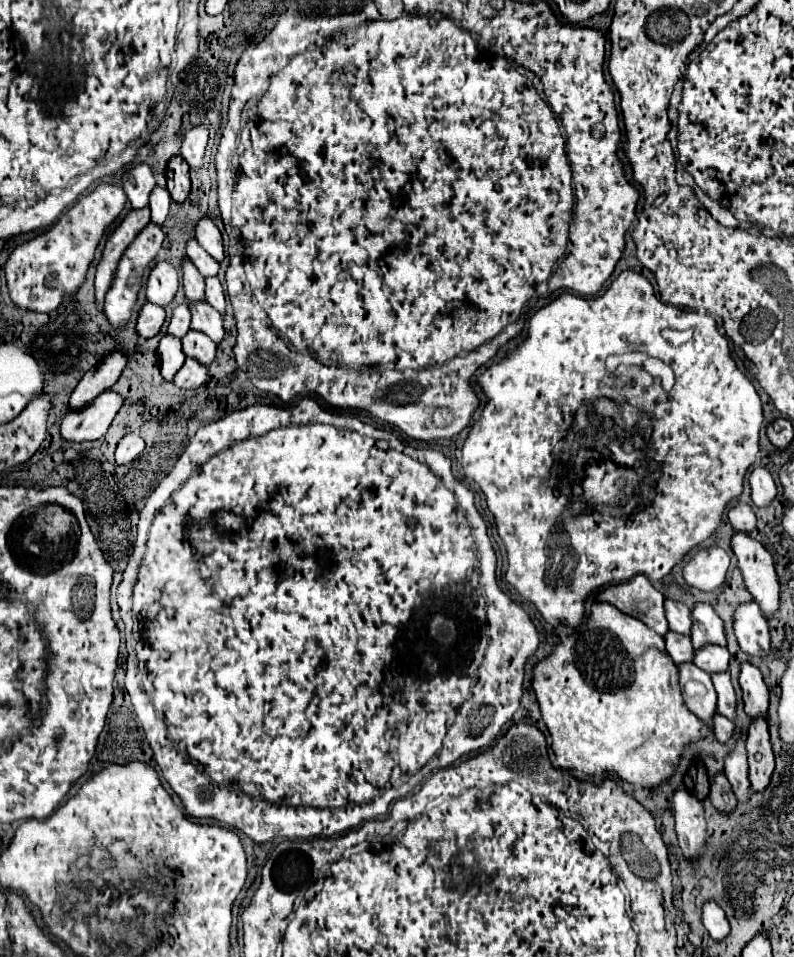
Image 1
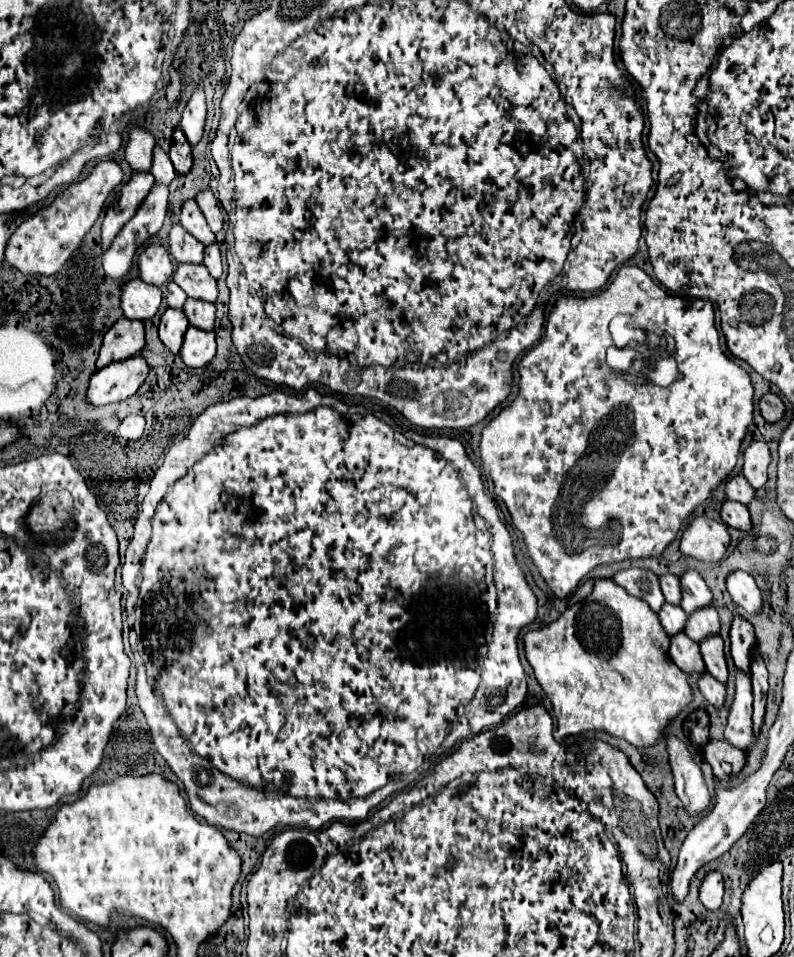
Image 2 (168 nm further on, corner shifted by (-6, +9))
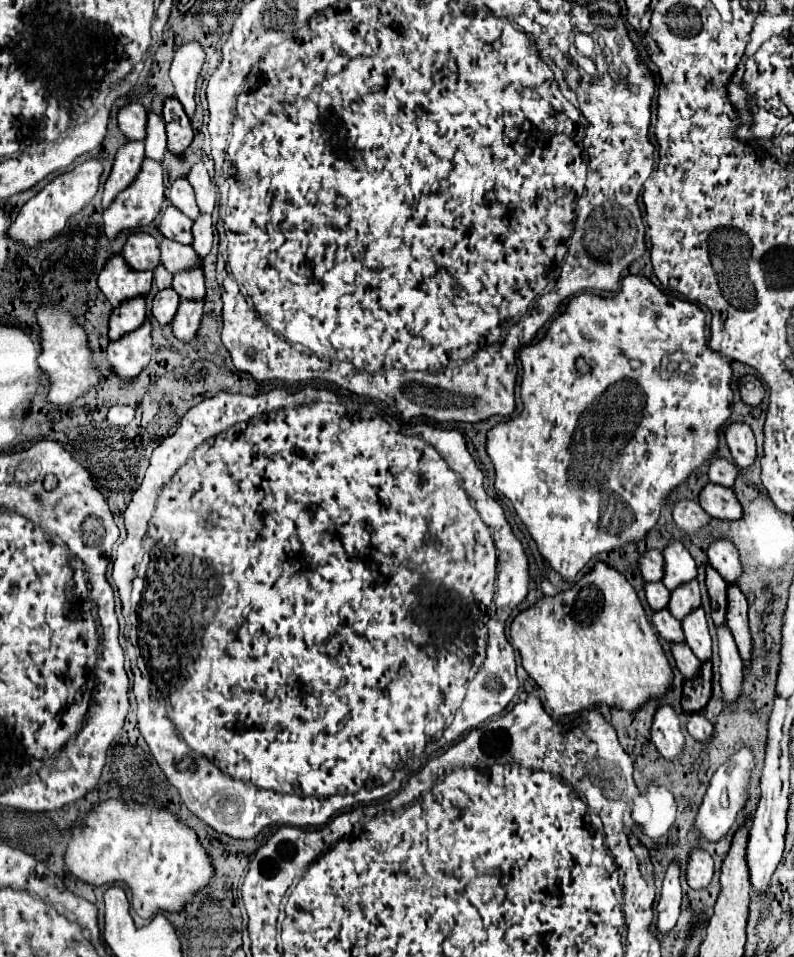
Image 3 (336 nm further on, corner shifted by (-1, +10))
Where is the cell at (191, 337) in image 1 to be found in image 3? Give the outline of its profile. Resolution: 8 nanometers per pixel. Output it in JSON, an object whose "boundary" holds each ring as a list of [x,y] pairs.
{"boundary":[[[191,268],[191,272],[175,272],[173,288],[179,292],[181,298],[189,298],[189,300],[205,298],[203,268]]]}

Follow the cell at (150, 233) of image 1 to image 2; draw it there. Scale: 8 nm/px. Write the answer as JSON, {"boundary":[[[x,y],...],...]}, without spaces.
{"boundary":[[[154,185],[152,191],[148,193],[148,197],[144,199],[142,207],[138,209],[138,213],[124,225],[124,229],[112,241],[110,249],[102,255],[102,265],[104,265],[104,271],[108,273],[108,277],[112,277],[116,281],[124,281],[126,279],[126,275],[128,275],[132,263],[134,263],[134,255],[136,255],[138,247],[160,231],[160,227],[162,227],[162,223],[166,219],[166,213],[168,213],[168,187]]]}

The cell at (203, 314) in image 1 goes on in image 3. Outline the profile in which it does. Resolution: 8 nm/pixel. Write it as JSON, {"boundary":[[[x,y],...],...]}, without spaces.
{"boundary":[[[163,238],[159,242],[159,250],[161,250],[161,262],[171,274],[195,268],[199,264],[199,256],[189,244],[179,244],[175,240]]]}

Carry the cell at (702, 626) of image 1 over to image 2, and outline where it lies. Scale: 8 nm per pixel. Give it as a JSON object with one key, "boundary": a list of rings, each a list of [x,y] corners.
{"boundary":[[[686,571],[682,577],[682,603],[686,615],[692,615],[696,609],[704,605],[712,605],[712,591],[708,589],[706,581],[698,575],[698,571]]]}

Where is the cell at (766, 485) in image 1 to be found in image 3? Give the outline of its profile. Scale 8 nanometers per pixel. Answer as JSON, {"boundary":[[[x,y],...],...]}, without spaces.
{"boundary":[[[729,422],[725,428],[725,442],[737,466],[747,468],[755,460],[755,436],[745,422]]]}

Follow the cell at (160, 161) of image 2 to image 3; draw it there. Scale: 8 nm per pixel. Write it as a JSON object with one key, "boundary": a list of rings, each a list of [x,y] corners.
{"boundary":[[[157,112],[147,114],[147,136],[145,136],[145,156],[161,162],[167,150],[165,120]]]}

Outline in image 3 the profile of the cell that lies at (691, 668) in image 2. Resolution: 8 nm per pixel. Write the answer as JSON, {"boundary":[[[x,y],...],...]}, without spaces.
{"boundary":[[[663,610],[663,612],[653,612],[653,626],[655,630],[667,640],[667,642],[685,642],[683,630],[681,630],[681,622],[675,620],[671,616],[671,612]]]}

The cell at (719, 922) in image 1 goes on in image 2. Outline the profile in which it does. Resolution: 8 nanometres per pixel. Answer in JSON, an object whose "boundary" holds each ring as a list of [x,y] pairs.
{"boundary":[[[712,871],[704,877],[702,887],[700,887],[700,901],[706,909],[710,911],[718,911],[722,905],[722,897],[724,897],[724,881],[722,875]]]}

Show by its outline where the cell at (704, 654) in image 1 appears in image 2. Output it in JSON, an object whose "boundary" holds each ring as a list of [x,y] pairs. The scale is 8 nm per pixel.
{"boundary":[[[714,607],[698,609],[694,615],[688,617],[684,633],[696,643],[704,641],[704,637],[720,635],[720,617],[718,617],[716,609]]]}

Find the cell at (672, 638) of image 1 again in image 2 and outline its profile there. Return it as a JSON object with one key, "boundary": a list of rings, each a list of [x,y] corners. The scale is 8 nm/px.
{"boundary":[[[664,603],[658,617],[660,617],[660,623],[664,625],[664,629],[666,629],[666,633],[670,637],[674,637],[676,633],[682,633],[682,629],[684,629],[684,625],[688,621],[686,613],[678,605],[670,605],[670,603]]]}

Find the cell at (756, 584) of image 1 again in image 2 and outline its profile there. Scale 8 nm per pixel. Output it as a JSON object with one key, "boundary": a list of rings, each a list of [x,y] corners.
{"boundary":[[[724,501],[722,505],[722,521],[738,531],[752,531],[752,521],[748,515],[748,507],[734,503],[734,501]]]}

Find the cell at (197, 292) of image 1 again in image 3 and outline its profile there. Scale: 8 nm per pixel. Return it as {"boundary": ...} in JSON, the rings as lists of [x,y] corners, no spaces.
{"boundary":[[[169,204],[161,216],[159,230],[169,240],[177,240],[181,244],[191,244],[193,242],[191,224],[193,224],[191,218],[183,216],[183,212],[179,212],[173,204]]]}

